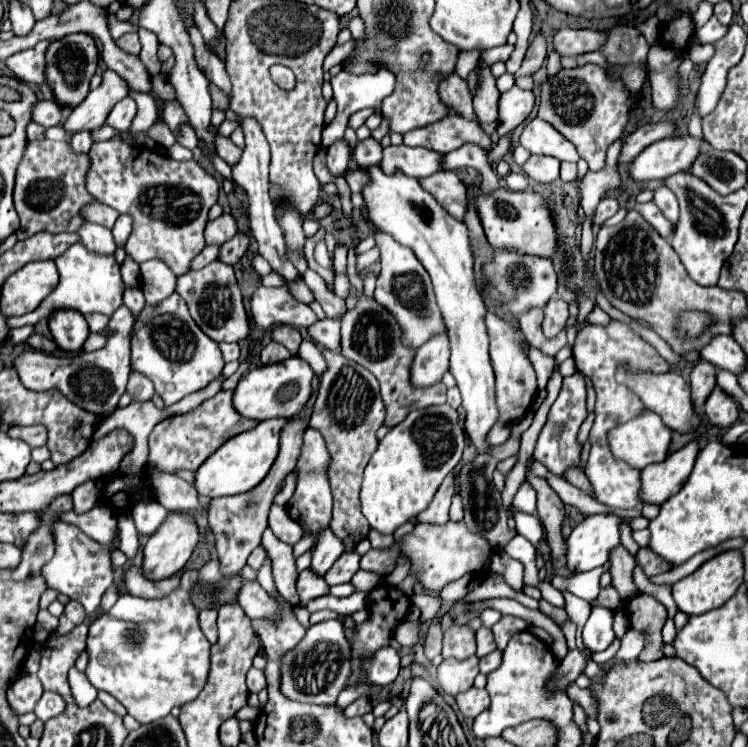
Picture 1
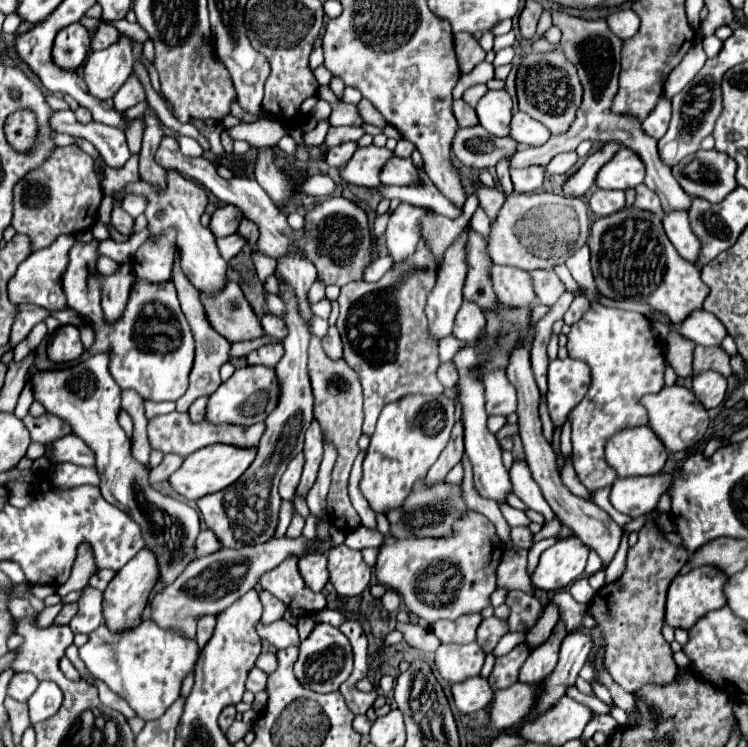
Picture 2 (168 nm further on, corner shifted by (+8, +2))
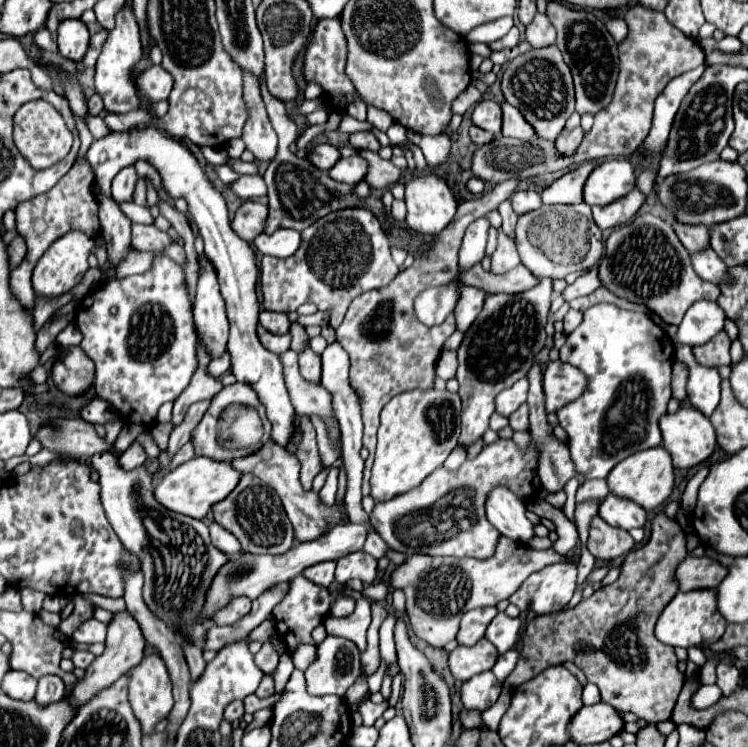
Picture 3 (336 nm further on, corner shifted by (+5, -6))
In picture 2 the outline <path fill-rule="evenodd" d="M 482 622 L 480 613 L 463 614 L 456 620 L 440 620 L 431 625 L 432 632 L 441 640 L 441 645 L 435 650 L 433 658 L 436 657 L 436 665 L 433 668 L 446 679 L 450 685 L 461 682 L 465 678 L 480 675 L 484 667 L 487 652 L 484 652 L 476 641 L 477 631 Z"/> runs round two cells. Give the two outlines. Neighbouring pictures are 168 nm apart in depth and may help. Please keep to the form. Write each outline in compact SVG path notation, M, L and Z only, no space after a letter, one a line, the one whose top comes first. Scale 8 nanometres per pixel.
M480 613L463 614L456 620L440 620L431 625L432 632L441 644L468 644L475 642L482 622Z
M477 641L468 644L441 644L435 650L436 665L433 668L446 679L450 685L465 678L480 675L484 667L487 652Z

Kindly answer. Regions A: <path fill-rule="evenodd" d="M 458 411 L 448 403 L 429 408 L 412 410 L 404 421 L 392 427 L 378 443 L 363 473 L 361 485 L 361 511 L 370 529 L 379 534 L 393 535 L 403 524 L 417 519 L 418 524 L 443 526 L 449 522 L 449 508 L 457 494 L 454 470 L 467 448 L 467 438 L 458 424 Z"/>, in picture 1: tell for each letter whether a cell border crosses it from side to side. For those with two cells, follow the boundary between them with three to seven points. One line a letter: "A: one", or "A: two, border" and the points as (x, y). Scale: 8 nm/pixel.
A: two, border (453, 472), (441, 482), (434, 497), (417, 518)

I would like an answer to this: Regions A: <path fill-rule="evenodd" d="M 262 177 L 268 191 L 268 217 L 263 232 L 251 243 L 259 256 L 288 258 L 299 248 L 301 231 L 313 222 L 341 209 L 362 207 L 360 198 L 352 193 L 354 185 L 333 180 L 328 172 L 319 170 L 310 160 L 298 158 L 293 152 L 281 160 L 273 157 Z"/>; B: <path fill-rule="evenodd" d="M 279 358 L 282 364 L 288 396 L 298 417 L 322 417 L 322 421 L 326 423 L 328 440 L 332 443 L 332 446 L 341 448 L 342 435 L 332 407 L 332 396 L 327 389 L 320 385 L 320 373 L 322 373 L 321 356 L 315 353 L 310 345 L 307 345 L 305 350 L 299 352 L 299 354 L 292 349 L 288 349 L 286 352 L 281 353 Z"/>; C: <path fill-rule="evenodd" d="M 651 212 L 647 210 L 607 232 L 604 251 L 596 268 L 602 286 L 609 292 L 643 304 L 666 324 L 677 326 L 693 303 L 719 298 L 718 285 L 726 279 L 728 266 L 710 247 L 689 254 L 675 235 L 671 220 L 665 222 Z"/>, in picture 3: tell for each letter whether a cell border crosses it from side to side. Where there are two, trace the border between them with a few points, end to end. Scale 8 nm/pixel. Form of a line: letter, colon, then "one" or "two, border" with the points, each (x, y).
A: two, border (300, 231), (291, 227), (280, 227), (269, 234), (261, 233)
B: two, border (298, 354), (297, 365), (300, 375), (306, 381), (319, 384)
C: two, border (689, 254), (690, 263), (694, 271), (704, 279), (717, 285)

